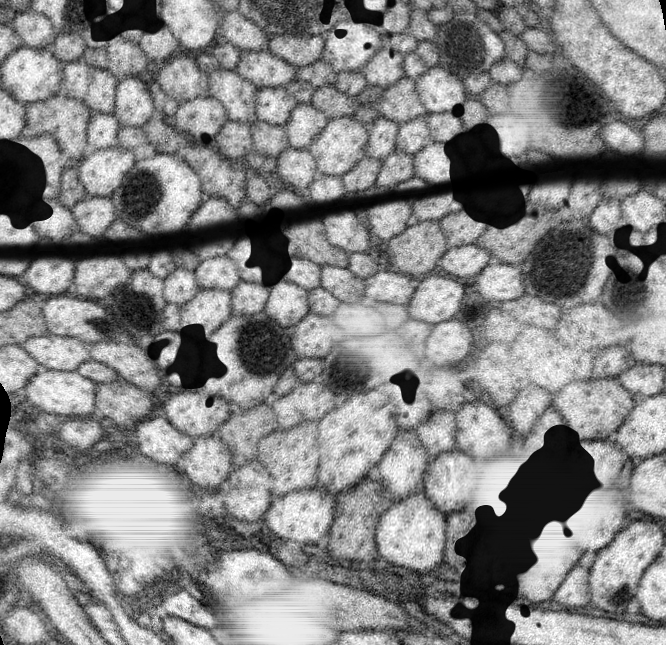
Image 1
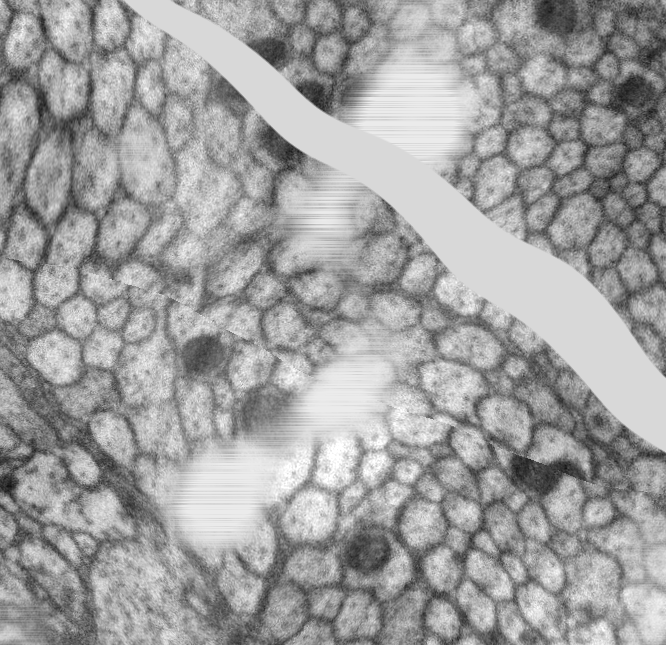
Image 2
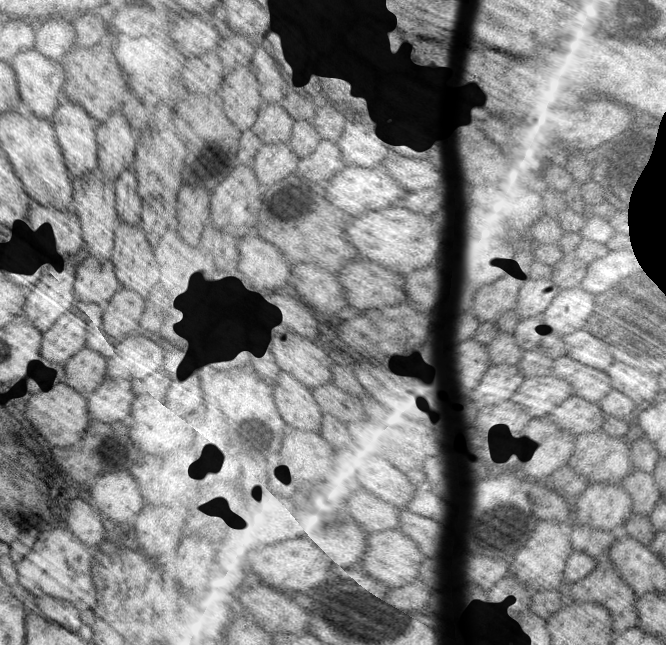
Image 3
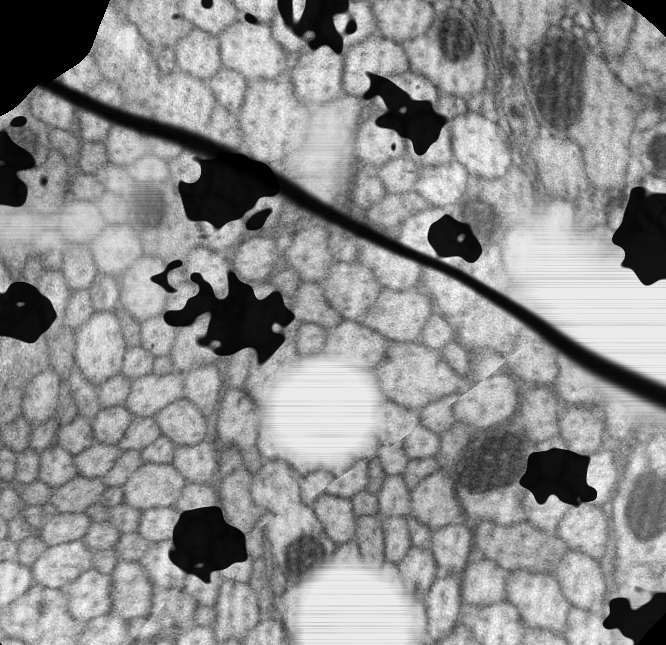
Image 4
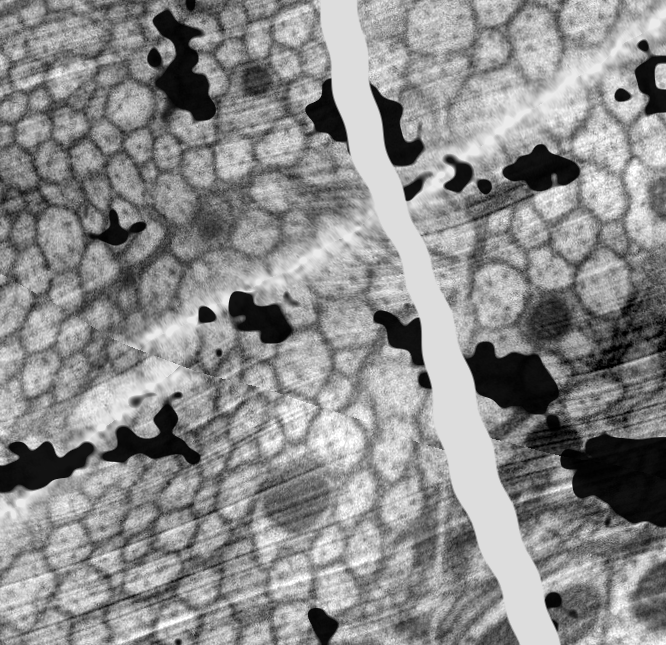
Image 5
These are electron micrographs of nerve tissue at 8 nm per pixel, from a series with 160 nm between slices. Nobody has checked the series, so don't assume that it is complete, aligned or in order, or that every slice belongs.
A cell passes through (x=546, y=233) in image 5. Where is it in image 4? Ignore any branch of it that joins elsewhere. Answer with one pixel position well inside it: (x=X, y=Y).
(x=400, y=174)

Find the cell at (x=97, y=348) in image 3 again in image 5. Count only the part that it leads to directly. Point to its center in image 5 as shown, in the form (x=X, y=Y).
(x=556, y=195)

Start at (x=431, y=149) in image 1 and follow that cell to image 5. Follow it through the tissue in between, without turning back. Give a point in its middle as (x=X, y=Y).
(x=85, y=157)

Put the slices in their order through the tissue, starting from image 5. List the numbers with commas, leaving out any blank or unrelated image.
5, 4, 3, 2, 1

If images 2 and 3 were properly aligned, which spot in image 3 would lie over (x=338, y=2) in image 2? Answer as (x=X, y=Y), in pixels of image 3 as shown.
(x=286, y=111)

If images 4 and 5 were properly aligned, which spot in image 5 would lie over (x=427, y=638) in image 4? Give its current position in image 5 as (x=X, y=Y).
(x=119, y=590)

